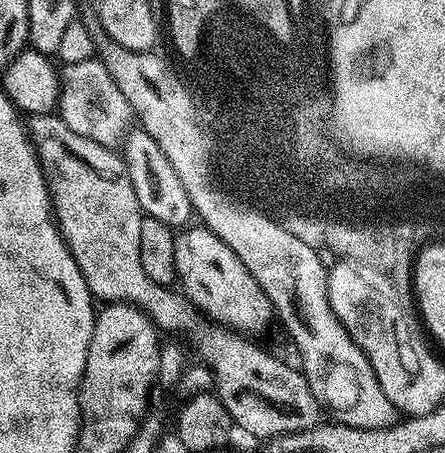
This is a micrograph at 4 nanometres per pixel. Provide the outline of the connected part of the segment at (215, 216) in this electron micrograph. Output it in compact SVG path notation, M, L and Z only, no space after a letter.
M110 41L100 42L97 47L98 58L105 65L105 69L109 69L109 73L131 102L131 110L139 107L139 111L143 111L143 117L139 120L142 130L146 131L149 137L153 137L157 145L161 145L161 153L169 157L169 165L175 163L173 169L177 177L181 177L181 185L185 185L185 193L189 193L192 212L198 218L200 215L203 218L200 219L202 226L211 230L240 258L245 269L256 279L257 285L268 296L272 312L283 322L288 337L295 342L295 347L299 350L300 361L298 362L301 364L303 376L307 379L309 389L313 391L322 410L334 422L343 423L346 427L357 429L390 427L397 419L395 406L393 401L389 401L389 397L385 397L385 391L381 389L365 353L361 353L359 347L352 341L331 311L326 297L328 268L323 267L324 260L317 253L311 252L309 246L305 245L300 238L293 237L293 234L287 232L282 222L276 222L271 215L251 207L250 204L232 194L230 190L226 189L222 195L219 195L219 191L211 187L211 179L207 179L207 175L211 175L211 167L207 167L207 143L203 143L203 135L199 135L199 127L195 127L195 119L191 119L191 103L187 103L187 95L179 91L180 80L171 83L171 77L176 72L167 66L161 56L155 54L132 53Z

